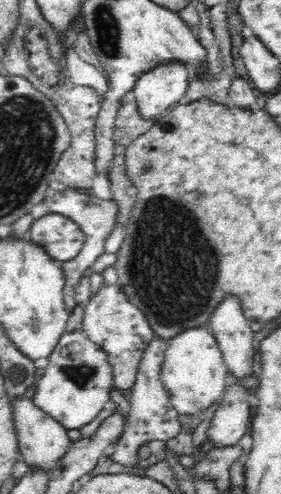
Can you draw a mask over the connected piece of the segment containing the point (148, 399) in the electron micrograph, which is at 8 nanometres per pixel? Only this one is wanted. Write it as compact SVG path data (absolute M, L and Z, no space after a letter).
M154 336L147 344L141 356L140 366L135 378L134 386L130 393L130 410L122 436L117 440L114 454L110 456L114 462L121 464L134 464L134 454L145 441L168 441L180 434L181 422L179 412L174 408L168 391L162 382L162 370L164 367L166 351L169 339L162 336Z

